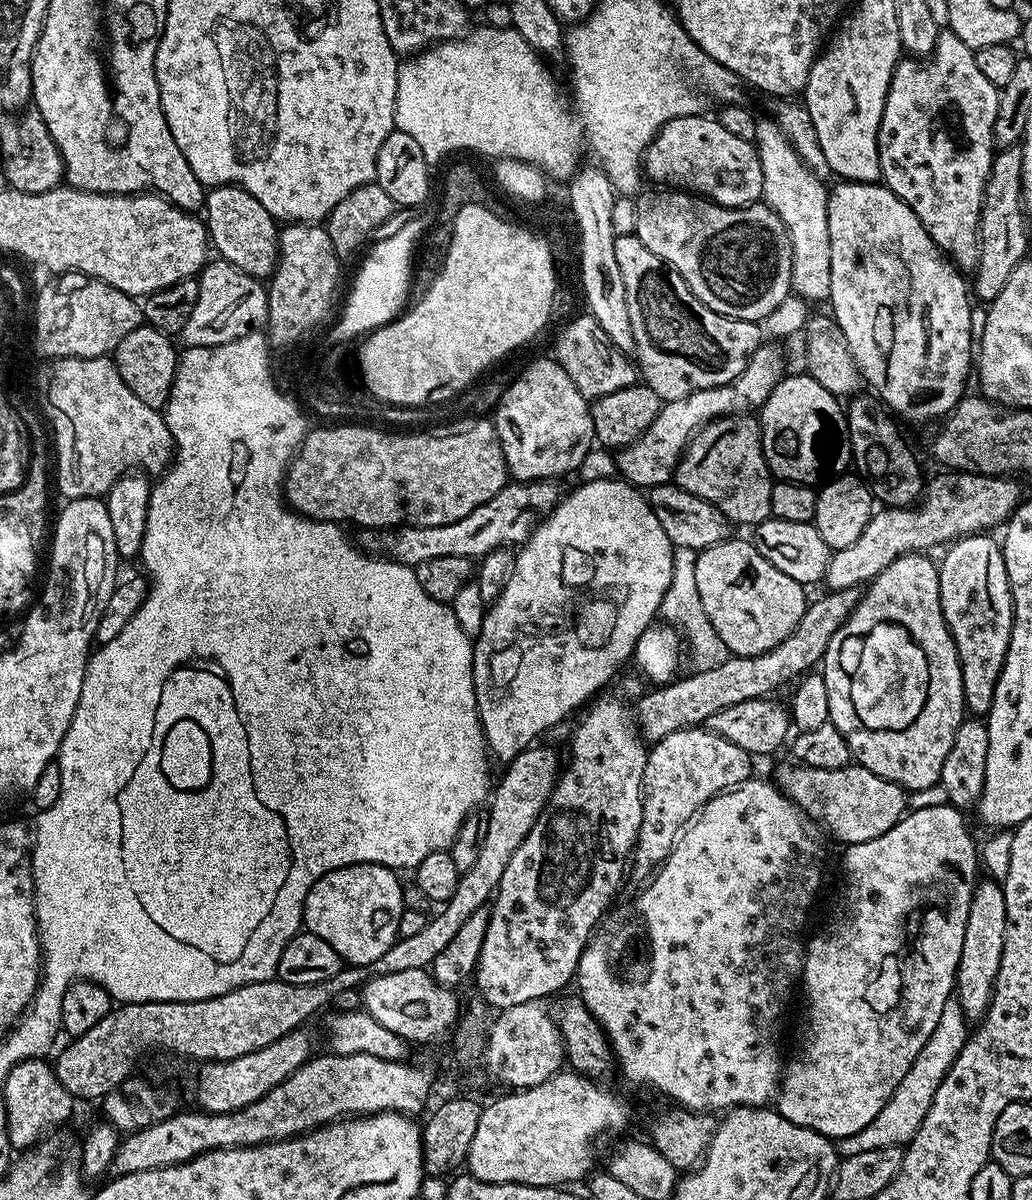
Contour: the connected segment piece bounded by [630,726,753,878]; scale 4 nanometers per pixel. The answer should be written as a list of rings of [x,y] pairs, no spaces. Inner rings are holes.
[[[707,726],[674,730],[674,734],[655,741],[648,748],[642,774],[642,820],[636,832],[636,847],[630,853],[631,875],[633,872],[643,878],[651,877],[670,854],[677,836],[704,804],[753,775],[751,762],[749,753],[734,746],[734,742],[726,742],[726,738],[714,734]]]

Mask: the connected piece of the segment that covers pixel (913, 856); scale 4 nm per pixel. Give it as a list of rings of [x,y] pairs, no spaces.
[[[949,803],[913,808],[901,816],[893,828],[886,830],[886,834],[878,834],[878,838],[870,838],[870,842],[850,844],[843,849],[844,909],[840,912],[840,921],[825,936],[816,936],[807,941],[802,965],[802,988],[804,984],[804,1000],[808,1003],[808,1025],[804,1028],[800,1053],[789,1064],[787,1061],[783,1065],[778,1091],[774,1097],[775,1111],[799,1128],[809,1128],[829,1138],[841,1138],[858,1134],[870,1125],[870,1122],[874,1122],[933,1033],[944,1004],[953,997],[956,967],[962,954],[962,934],[966,934],[966,914],[970,910],[972,891],[978,883],[978,844],[972,841],[972,836],[964,825],[964,816],[965,813],[961,809],[953,808]]]

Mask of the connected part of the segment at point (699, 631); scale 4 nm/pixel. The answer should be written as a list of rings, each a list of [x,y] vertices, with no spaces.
[[[676,548],[672,554],[672,581],[660,603],[659,615],[671,627],[680,633],[686,645],[686,656],[692,659],[691,667],[695,671],[710,670],[714,666],[722,666],[729,658],[726,642],[718,638],[718,630],[710,626],[710,618],[706,618],[706,610],[702,610],[702,598],[698,598],[698,582],[694,579],[696,565],[695,548]]]

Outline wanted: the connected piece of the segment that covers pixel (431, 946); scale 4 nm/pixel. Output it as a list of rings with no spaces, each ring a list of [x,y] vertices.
[[[529,746],[507,761],[500,785],[497,788],[495,785],[486,808],[488,825],[482,851],[471,864],[470,870],[461,872],[460,881],[452,897],[437,911],[440,913],[436,917],[433,915],[428,924],[418,930],[418,934],[400,936],[396,944],[390,946],[390,950],[386,950],[386,954],[382,954],[382,958],[378,958],[378,962],[370,966],[372,976],[398,974],[402,970],[431,969],[434,958],[438,958],[438,954],[442,954],[442,950],[450,946],[454,934],[458,934],[458,929],[466,922],[466,918],[470,918],[474,910],[485,907],[495,897],[502,882],[502,874],[506,874],[506,866],[510,866],[514,850],[518,850],[526,834],[530,834],[534,822],[547,806],[548,796],[554,790],[556,778],[562,771],[562,760],[556,757],[554,749],[536,747]]]

